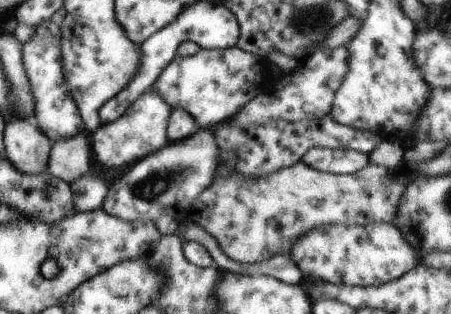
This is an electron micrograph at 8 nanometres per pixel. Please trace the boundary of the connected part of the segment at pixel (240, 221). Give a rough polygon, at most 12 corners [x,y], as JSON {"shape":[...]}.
{"shape":[[415,166],[215,179],[189,221],[243,264],[391,223]]}

